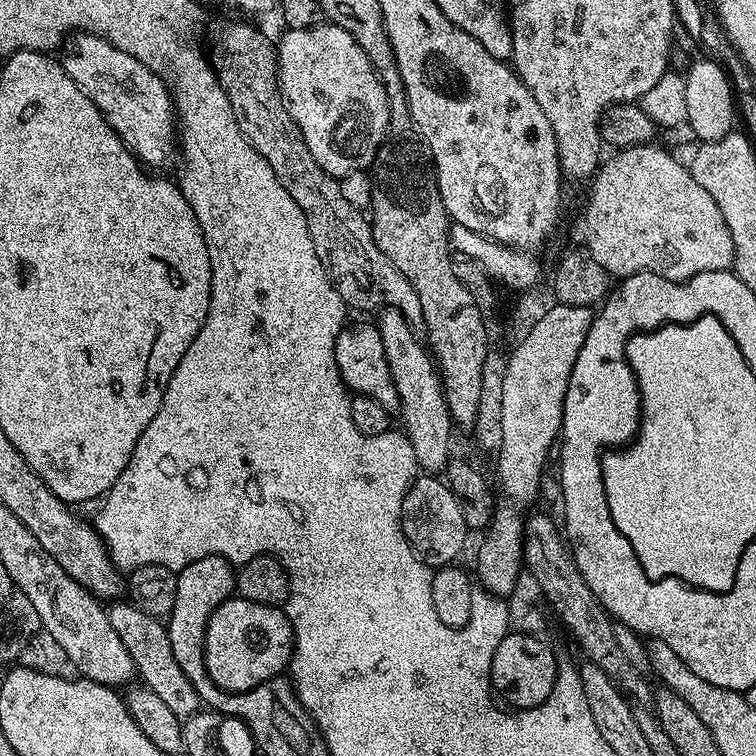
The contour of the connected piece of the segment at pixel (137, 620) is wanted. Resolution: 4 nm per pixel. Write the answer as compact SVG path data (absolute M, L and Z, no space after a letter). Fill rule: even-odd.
M120 602L107 605L110 626L114 626L118 638L122 638L122 646L126 646L136 667L136 676L144 679L141 680L143 687L154 690L154 694L158 694L158 698L162 698L162 702L169 710L174 710L176 716L187 718L197 715L202 708L201 698L194 686L190 686L190 678L182 674L182 666L178 666L174 658L174 650L170 650L167 627L157 617L138 610L131 602L116 603Z

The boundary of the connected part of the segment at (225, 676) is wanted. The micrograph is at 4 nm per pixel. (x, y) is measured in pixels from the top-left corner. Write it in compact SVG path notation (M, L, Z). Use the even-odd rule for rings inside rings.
M229 598L216 607L210 614L206 634L204 635L204 665L210 678L222 690L227 692L245 692L254 690L267 680L275 680L280 672L292 662L292 623L288 621L287 611L270 604L250 602L243 598Z

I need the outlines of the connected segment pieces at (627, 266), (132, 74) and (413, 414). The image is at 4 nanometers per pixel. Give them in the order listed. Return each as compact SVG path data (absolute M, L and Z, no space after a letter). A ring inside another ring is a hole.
M651 143L622 148L601 163L591 181L592 193L584 208L583 243L586 250L612 278L657 272L669 282L683 282L699 272L729 271L736 255L722 210L718 210L714 198L710 198L710 194L694 182L691 171L685 165L683 168L666 149L656 147L655 143Z
M76 34L71 40L68 53L62 56L66 74L98 106L104 121L120 135L141 165L149 169L166 167L178 152L178 121L168 85L138 58L118 50L109 40L91 34Z
M385 307L379 316L380 320L377 319L375 325L382 334L382 350L386 350L386 362L390 366L390 376L394 378L398 409L400 408L400 416L404 419L402 428L410 446L414 446L414 458L425 473L443 473L453 455L454 425L437 365L421 337L420 340L416 337L417 329L408 323L398 309Z

